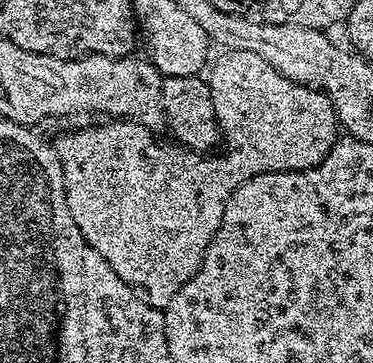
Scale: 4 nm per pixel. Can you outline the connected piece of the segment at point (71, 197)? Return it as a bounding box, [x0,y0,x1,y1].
[61,50,337,310]

